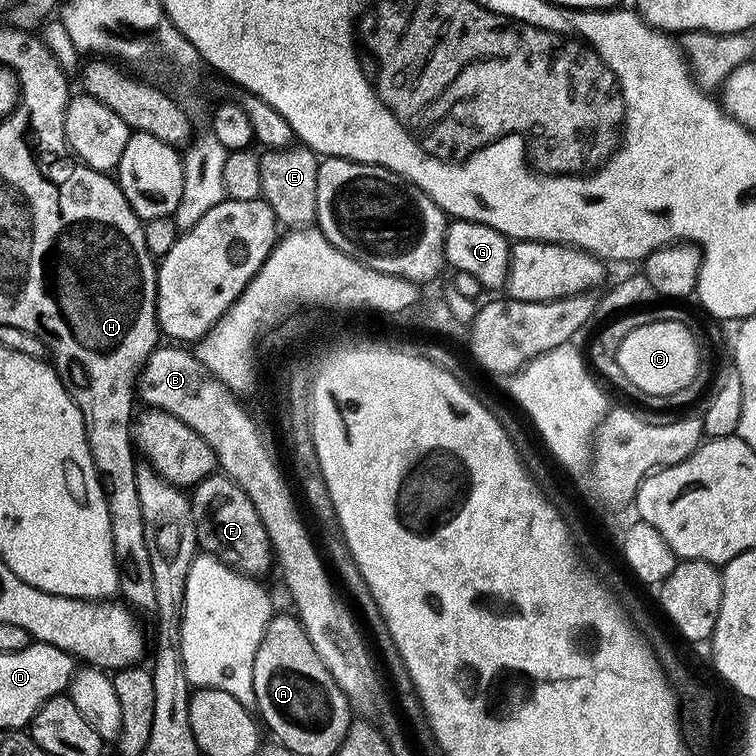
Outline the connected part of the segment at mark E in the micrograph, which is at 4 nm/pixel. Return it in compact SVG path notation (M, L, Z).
M293 146L290 148L269 148L259 153L262 170L261 197L267 202L281 225L289 229L311 225L316 218L318 198L318 170L320 160L310 148Z

